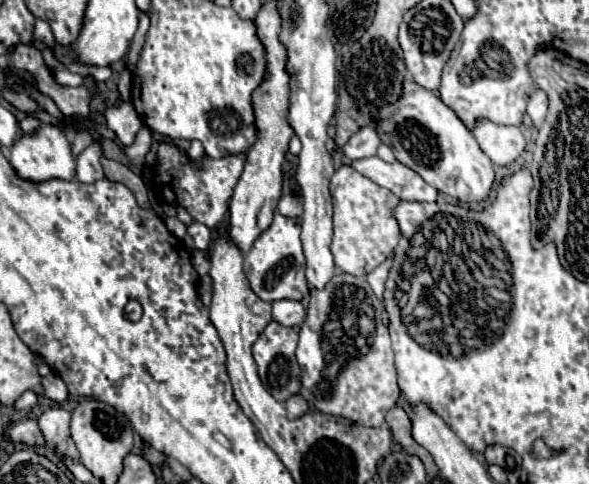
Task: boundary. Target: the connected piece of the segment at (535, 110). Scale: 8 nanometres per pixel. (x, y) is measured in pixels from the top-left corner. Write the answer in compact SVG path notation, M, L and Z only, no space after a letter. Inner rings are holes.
M535 87L535 91L531 93L527 105L529 105L527 113L529 113L529 117L533 119L535 127L541 125L543 119L545 119L545 113L547 113L547 93L545 93L541 87Z

